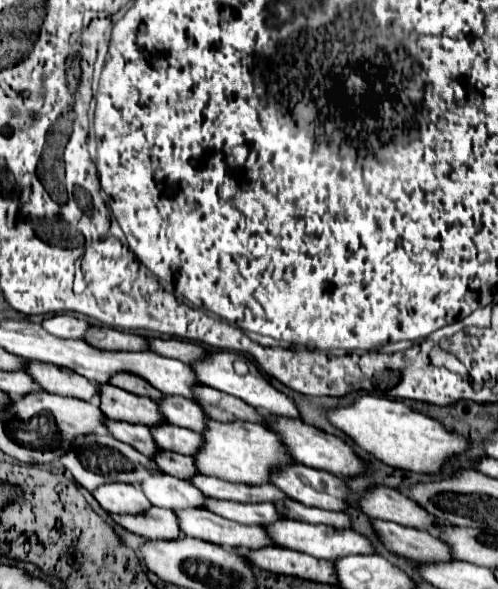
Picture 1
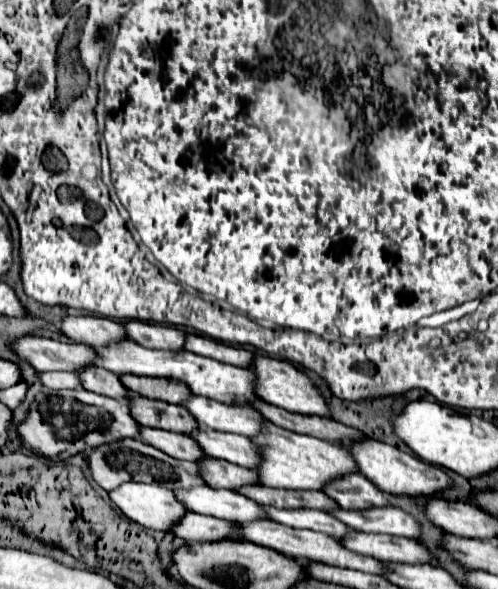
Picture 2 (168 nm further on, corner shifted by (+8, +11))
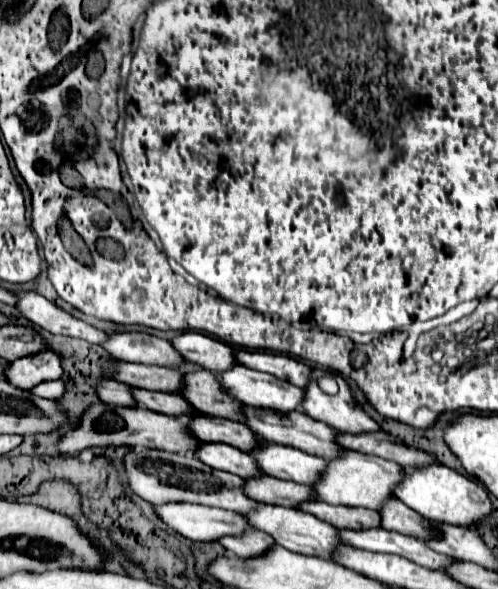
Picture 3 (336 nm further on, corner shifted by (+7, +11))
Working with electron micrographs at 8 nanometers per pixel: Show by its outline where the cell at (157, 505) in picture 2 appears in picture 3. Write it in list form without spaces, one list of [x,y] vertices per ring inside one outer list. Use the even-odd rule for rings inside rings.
[[[199,504],[155,506],[159,518],[189,540],[217,542],[225,536],[241,536],[251,530],[247,518],[237,512]]]

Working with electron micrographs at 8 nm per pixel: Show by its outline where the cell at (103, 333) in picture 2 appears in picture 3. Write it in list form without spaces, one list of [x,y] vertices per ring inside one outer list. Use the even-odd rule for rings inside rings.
[[[115,332],[107,344],[101,344],[111,356],[123,362],[137,362],[147,366],[179,368],[185,360],[167,340],[159,340],[145,332]]]

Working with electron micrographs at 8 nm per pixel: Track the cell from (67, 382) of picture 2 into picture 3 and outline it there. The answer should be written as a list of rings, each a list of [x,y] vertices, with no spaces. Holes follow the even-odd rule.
[[[103,380],[103,384],[99,386],[99,396],[105,404],[115,404],[115,406],[125,406],[125,408],[139,406],[137,398],[133,398],[131,394],[131,386],[117,380]]]

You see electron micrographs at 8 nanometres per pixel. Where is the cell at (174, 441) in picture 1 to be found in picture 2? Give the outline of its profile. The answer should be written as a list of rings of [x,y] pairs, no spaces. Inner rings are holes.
[[[200,428],[190,432],[188,436],[204,450],[204,454],[212,458],[222,458],[246,468],[258,464],[258,450],[244,436],[216,430],[200,430]]]

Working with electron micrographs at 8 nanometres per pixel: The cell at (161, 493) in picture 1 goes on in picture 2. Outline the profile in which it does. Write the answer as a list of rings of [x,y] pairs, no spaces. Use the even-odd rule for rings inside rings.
[[[176,486],[172,494],[178,502],[190,508],[190,512],[216,516],[230,522],[266,518],[262,512],[258,512],[258,502],[238,496],[234,490],[218,490],[210,486]]]

